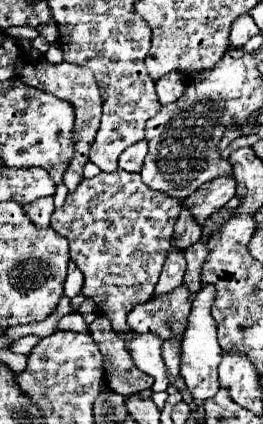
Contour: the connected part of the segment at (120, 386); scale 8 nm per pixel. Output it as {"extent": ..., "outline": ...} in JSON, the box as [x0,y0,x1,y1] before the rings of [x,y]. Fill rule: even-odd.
{"extent":[91,315,153,393],"outline":[[[97,315],[91,323],[91,337],[97,341],[103,357],[105,357],[105,375],[107,383],[115,393],[137,393],[143,389],[151,389],[153,377],[141,373],[125,347],[125,341],[119,333],[111,329],[111,321],[105,315]]]}

